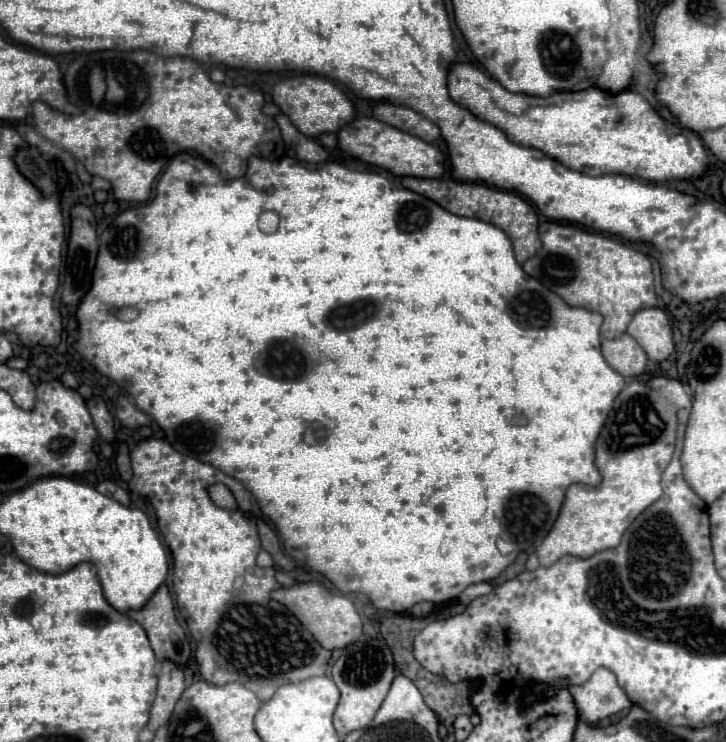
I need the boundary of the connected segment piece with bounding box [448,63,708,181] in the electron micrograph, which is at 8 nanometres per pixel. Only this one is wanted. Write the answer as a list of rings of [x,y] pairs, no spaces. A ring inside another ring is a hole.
[[[454,63],[448,71],[448,93],[454,103],[472,111],[472,115],[476,115],[478,119],[488,121],[494,127],[500,127],[512,143],[544,151],[548,157],[556,159],[564,167],[592,175],[592,177],[620,173],[620,175],[640,177],[646,181],[648,179],[650,181],[690,179],[690,177],[704,175],[706,165],[708,165],[704,145],[696,133],[688,129],[678,129],[666,123],[642,95],[630,89],[612,97],[596,87],[590,87],[586,91],[566,93],[566,95],[556,93],[548,99],[542,99],[542,97],[532,97],[532,95],[510,93],[496,79],[482,73],[478,67],[470,63]]]

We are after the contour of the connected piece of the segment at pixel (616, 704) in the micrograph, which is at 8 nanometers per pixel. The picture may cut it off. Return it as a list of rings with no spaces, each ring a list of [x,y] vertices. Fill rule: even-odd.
[[[598,669],[584,685],[570,689],[578,707],[580,721],[596,725],[598,721],[632,707],[628,695],[618,687],[610,669]]]

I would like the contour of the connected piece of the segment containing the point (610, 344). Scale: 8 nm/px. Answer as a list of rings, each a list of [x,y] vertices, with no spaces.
[[[624,333],[622,337],[612,339],[612,341],[604,339],[602,355],[604,355],[606,363],[624,377],[642,375],[648,365],[646,351],[628,333]]]

